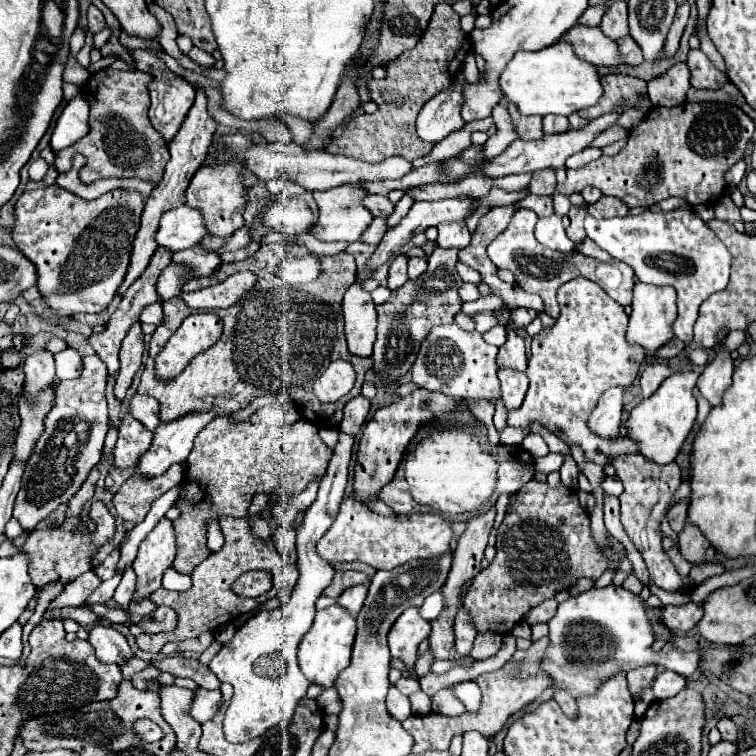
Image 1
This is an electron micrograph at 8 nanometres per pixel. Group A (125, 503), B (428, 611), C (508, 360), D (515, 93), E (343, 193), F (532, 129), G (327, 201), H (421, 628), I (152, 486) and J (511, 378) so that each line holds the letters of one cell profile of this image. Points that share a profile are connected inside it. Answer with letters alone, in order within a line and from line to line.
A I
B
C
D
E G
F
H
J

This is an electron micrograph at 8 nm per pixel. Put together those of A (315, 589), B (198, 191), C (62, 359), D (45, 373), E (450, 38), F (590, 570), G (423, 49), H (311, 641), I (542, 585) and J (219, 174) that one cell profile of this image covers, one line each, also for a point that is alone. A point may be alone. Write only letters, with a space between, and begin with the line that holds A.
A
B J
C
D
E G
F I
H

